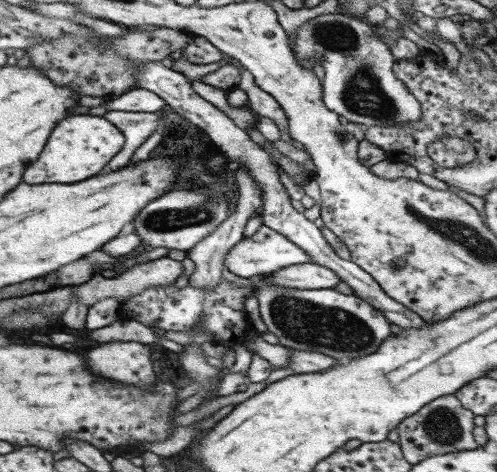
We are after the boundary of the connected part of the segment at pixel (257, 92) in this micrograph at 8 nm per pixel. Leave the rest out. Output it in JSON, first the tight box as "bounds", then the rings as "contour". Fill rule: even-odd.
{"bounds":[222,53,290,132],"contour":[[[222,53],[223,57],[227,58],[227,64],[238,65],[238,69],[242,71],[242,76],[240,76],[241,80],[237,84],[237,87],[242,88],[246,92],[246,96],[248,96],[247,102],[250,102],[252,105],[252,110],[261,116],[272,118],[280,130],[290,132],[288,118],[286,118],[286,114],[284,114],[284,110],[282,110],[282,106],[278,100],[274,100],[274,97],[270,96],[270,93],[258,87],[254,83],[255,80],[252,73],[248,72],[246,68],[243,68],[236,59]]]}

